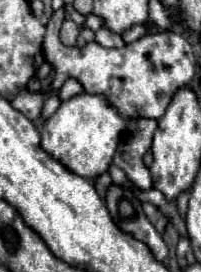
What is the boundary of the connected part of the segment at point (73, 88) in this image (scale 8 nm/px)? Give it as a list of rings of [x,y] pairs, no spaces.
[[[69,77],[69,79],[63,83],[63,87],[59,89],[59,99],[61,99],[61,101],[67,101],[67,99],[79,95],[79,93],[83,93],[83,85],[81,85],[77,79]]]

